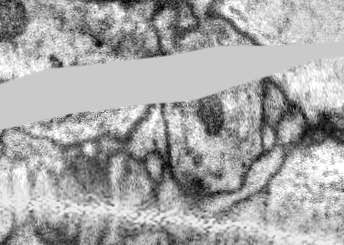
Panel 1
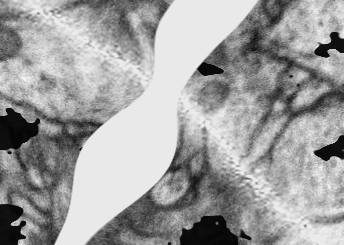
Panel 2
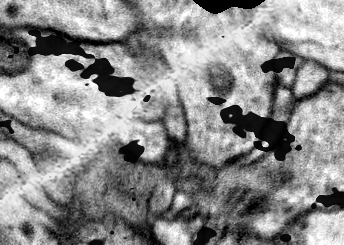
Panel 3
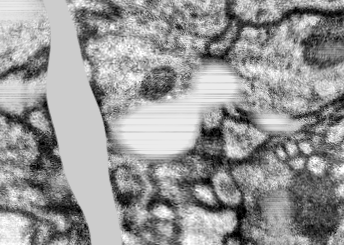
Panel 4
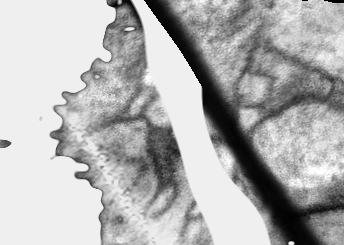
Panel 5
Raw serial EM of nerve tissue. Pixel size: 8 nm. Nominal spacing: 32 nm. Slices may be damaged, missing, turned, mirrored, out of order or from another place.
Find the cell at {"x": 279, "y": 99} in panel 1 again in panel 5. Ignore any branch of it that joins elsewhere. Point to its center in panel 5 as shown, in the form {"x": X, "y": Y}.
{"x": 255, "y": 91}

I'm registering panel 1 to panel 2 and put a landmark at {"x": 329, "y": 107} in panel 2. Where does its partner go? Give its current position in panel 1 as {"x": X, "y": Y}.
{"x": 315, "y": 147}

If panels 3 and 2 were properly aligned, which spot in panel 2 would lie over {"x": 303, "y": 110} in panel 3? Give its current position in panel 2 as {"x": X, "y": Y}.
{"x": 297, "y": 124}

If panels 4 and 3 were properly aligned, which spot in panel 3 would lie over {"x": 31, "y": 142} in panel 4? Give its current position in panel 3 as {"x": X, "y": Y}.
{"x": 293, "y": 123}

